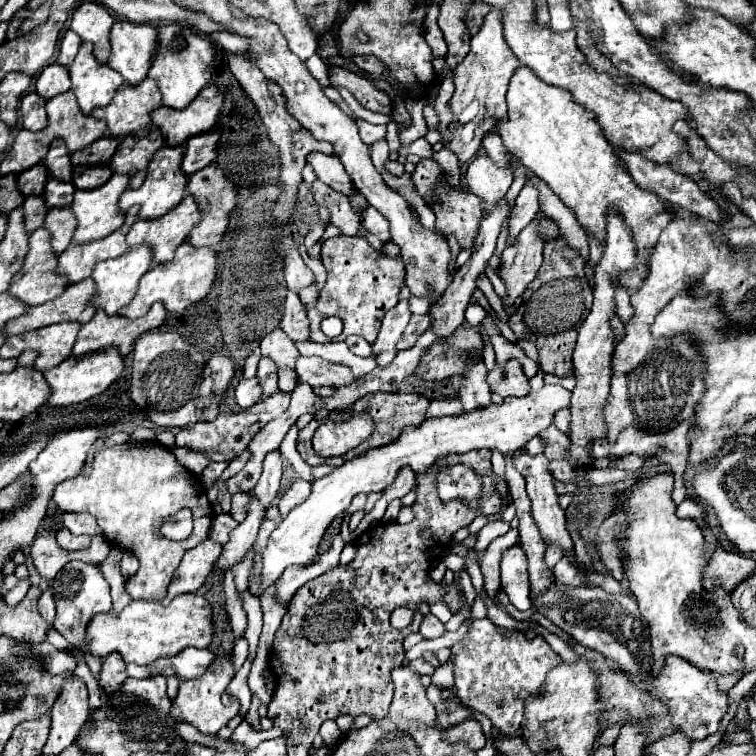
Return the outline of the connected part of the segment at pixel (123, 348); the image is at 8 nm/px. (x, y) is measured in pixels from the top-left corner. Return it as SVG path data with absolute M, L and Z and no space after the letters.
M155 303L151 307L151 311L145 317L139 317L139 319L127 319L127 317L121 317L121 315L107 315L103 309L99 309L95 313L95 317L81 327L81 331L77 335L77 341L75 341L75 347L73 347L73 355L85 355L85 353L93 353L93 351L103 351L107 347L117 347L121 355L129 355L133 351L135 341L143 333L161 327L165 321L167 321L167 309L165 309L163 303Z

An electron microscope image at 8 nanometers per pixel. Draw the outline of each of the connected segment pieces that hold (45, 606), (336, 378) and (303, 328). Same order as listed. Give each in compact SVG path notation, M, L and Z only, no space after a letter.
M43 591L41 599L39 599L39 613L47 623L53 623L53 619L55 619L55 601L53 601L51 591Z
M299 357L297 363L297 377L311 387L345 387L347 383L355 383L357 377L351 373L349 367L323 361L321 357Z
M287 291L285 299L285 313L279 325L293 341L309 341L309 317L293 291Z

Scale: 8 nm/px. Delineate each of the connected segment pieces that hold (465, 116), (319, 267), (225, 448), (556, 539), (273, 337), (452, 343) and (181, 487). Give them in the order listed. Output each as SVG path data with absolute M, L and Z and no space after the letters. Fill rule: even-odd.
M491 9L481 29L471 37L471 49L467 57L453 71L455 93L449 101L453 119L441 135L441 143L457 155L459 163L465 163L477 157L477 153L481 151L483 137L491 133L501 119L507 117L507 103L505 103L507 83L519 65L521 65L519 59L515 59L513 51L507 47L503 39L499 9Z
M300 245L298 250L305 264L313 272L315 280L318 284L318 291L320 291L327 279L327 272L324 265L322 264L322 261L314 261L312 258L310 258L307 254L307 248L304 245Z
M277 393L277 395L271 395L263 401L257 401L253 407L245 409L245 411L239 411L239 413L221 413L215 423L205 423L205 427L193 427L191 431L179 431L177 433L177 439L179 435L183 433L183 445L181 447L187 447L191 451L199 451L201 455L205 455L207 459L216 462L230 462L231 459L235 459L243 449L247 449L247 445L251 443L253 435L265 425L269 423L271 419L275 419L275 415L281 415L283 411L287 411L287 403L289 403L289 395L287 393Z
M539 437L531 439L523 449L515 451L511 455L511 461L513 461L513 467L525 477L527 481L527 495L533 503L533 509L531 509L531 517L535 521L535 525L539 527L539 533L543 537L543 541L547 545L559 545L563 549L563 555L567 555L571 559L571 563L575 563L575 549L573 549L573 541L571 541L571 535L569 531L565 529L565 511L559 507L557 499L559 495L555 493L555 485L553 485L553 475L549 473L547 465L549 465L549 459L543 455L543 441Z
M275 329L269 335L265 335L259 345L261 345L261 355L273 359L277 369L281 369L281 367L295 369L299 351L297 351L295 343L281 329Z
M459 327L453 339L445 343L435 341L423 353L415 375L423 381L443 381L453 375L461 375L465 367L465 351L475 349L477 353L483 351L483 339L475 327Z
M157 441L123 443L101 449L95 455L91 475L77 475L75 479L59 483L55 503L61 511L91 513L109 541L139 557L139 571L127 579L127 593L133 599L163 599L167 595L167 587L185 551L207 539L213 517L213 507L199 479L177 463L171 449L165 449ZM185 507L193 511L195 521L195 529L185 541L169 541L153 535L151 527L155 519L173 515Z

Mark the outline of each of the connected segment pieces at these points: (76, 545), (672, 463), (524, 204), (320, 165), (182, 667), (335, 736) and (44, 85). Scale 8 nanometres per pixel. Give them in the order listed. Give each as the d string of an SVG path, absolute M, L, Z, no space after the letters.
M59 529L59 533L55 537L57 537L59 547L63 547L63 549L75 549L75 551L77 549L85 549L91 542L91 536L81 535L81 537L75 537L67 529Z
M683 421L683 423L679 423L675 429L669 429L669 431L665 431L665 433L645 433L645 431L637 429L637 427L627 427L627 429L621 431L619 441L617 441L615 445L609 445L607 439L601 439L601 447L595 445L591 453L593 453L595 459L603 459L603 457L607 457L607 455L625 457L625 455L631 455L631 453L641 455L641 457L643 457L643 455L645 455L645 457L657 457L657 459L665 457L665 465L667 465L667 467L673 471L673 475L675 475L673 501L679 505L679 503L685 499L685 495L687 495L683 473L685 473L687 455L689 455L689 441L687 441L687 431L689 431L689 429L691 429L691 421Z
M525 185L515 201L515 207L513 207L513 213L511 213L511 219L509 219L509 239L507 243L513 245L517 241L517 235L535 219L537 211L539 211L539 205L537 205L537 189L533 185Z
M311 153L307 161L313 165L319 181L329 185L331 189L337 189L339 193L345 193L347 197L353 197L357 193L357 189L353 185L353 179L347 175L343 163L335 155Z
M187 647L185 651L181 651L175 657L167 657L167 659L159 659L153 665L149 665L151 669L163 669L163 667L175 667L177 669L177 677L181 679L191 679L191 677L199 677L205 673L205 669L213 663L215 655L209 649L195 649L195 647Z
M326 720L322 724L322 726L319 730L319 734L323 738L324 743L326 745L333 745L338 741L342 732L338 728L338 726L334 720Z
M53 63L53 65L47 65L39 79L37 79L37 93L45 99L51 99L55 97L57 93L65 93L71 89L71 79L69 79L69 69L59 65L59 63Z

